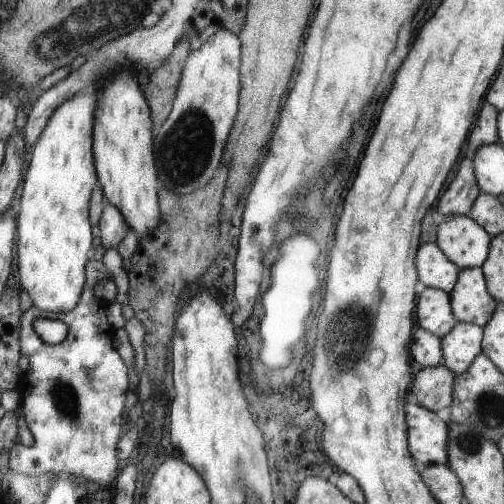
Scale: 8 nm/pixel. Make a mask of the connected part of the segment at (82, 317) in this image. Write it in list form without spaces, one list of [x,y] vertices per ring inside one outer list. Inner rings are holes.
[[[92,259],[86,266],[87,280],[83,286],[83,294],[79,304],[70,312],[56,313],[41,310],[32,306],[23,314],[22,350],[30,366],[25,373],[25,382],[21,391],[21,409],[34,443],[30,446],[16,444],[9,451],[9,470],[26,476],[40,476],[44,473],[64,473],[77,476],[87,482],[96,482],[100,490],[109,490],[108,486],[118,476],[116,466],[116,444],[120,440],[122,430],[122,410],[126,392],[130,386],[130,370],[124,366],[124,358],[114,352],[112,346],[112,329],[106,320],[106,308],[102,308],[102,301],[94,296],[94,286],[106,278],[111,278],[108,268],[102,260]],[[38,318],[53,318],[62,320],[67,326],[66,338],[58,344],[46,344],[34,330],[34,320]]]

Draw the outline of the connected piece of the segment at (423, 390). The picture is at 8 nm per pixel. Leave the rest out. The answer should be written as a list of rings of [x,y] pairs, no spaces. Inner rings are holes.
[[[443,364],[422,368],[416,374],[415,384],[412,385],[412,400],[436,412],[451,406],[452,384],[455,383],[452,373]]]

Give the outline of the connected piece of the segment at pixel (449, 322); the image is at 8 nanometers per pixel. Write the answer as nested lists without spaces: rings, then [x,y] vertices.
[[[422,287],[416,318],[422,329],[432,334],[446,337],[457,323],[455,312],[451,306],[451,294],[442,289]]]

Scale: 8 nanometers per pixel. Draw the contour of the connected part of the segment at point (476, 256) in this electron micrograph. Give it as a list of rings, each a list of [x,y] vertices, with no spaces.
[[[468,215],[440,219],[435,242],[460,272],[481,267],[490,256],[491,235]]]

